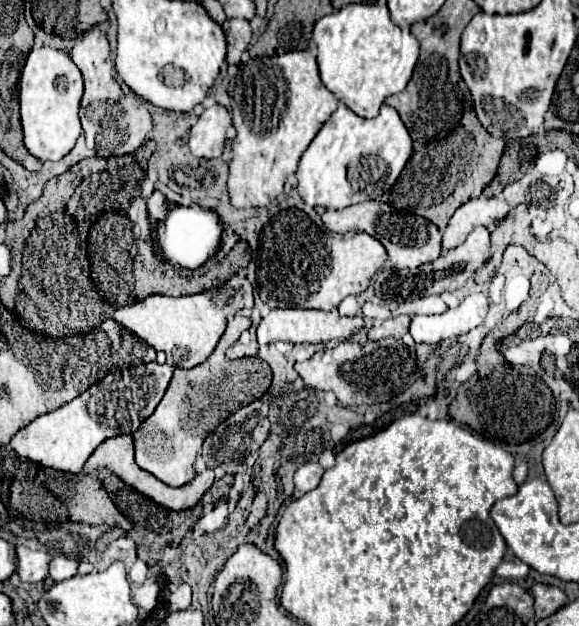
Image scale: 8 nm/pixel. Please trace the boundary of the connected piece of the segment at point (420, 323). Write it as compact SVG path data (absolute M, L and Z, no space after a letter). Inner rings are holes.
M471 294L455 310L447 310L439 316L413 316L409 332L417 344L439 344L445 338L477 328L485 320L487 310L489 300L483 294Z

